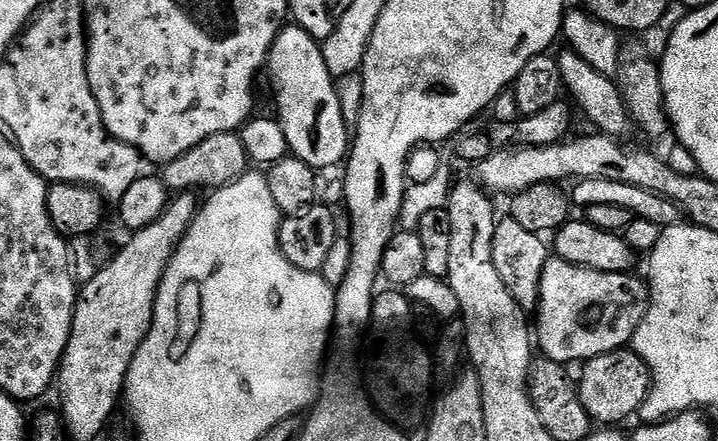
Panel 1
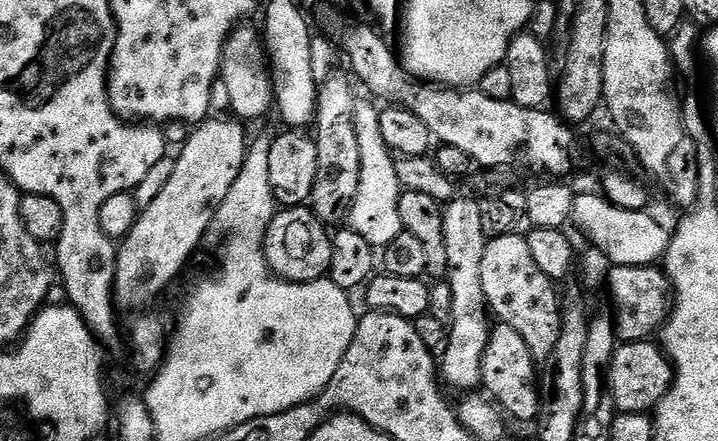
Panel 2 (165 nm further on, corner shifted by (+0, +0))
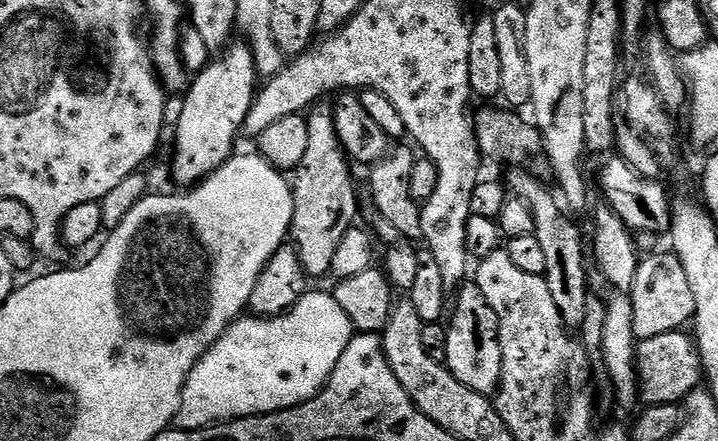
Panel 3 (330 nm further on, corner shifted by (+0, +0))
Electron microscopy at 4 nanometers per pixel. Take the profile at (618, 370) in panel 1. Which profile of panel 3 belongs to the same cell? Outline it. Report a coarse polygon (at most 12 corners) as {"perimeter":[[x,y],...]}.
{"perimeter":[[687,331],[636,345],[639,399],[680,404],[702,384]]}

